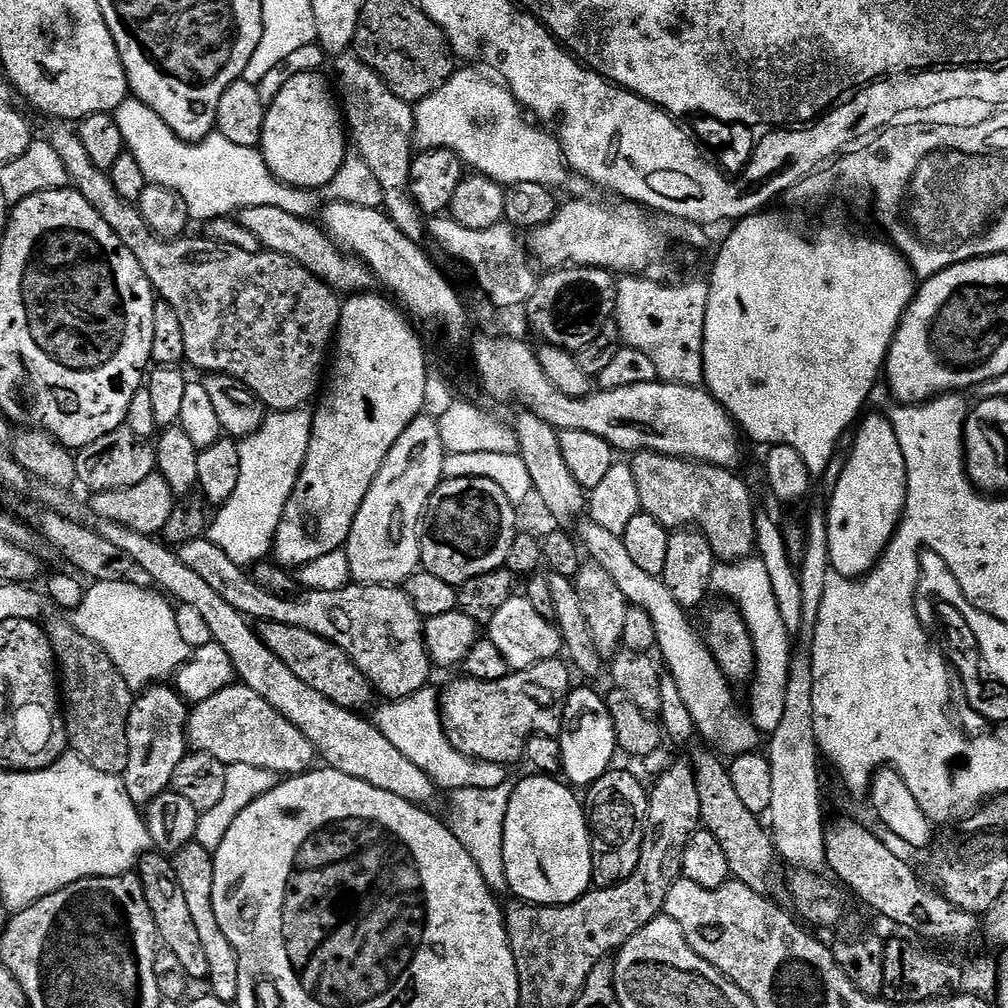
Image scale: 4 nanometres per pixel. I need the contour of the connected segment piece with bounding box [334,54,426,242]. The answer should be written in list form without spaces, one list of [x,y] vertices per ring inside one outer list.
[[[341,54],[335,57],[334,64],[336,64],[334,88],[338,93],[338,103],[342,109],[342,115],[350,129],[351,143],[360,159],[366,162],[366,166],[370,166],[374,178],[380,184],[380,189],[384,192],[383,207],[390,219],[398,226],[398,230],[402,230],[402,234],[406,234],[414,241],[423,241],[423,236],[426,236],[426,220],[420,207],[415,204],[411,194],[408,193],[408,179],[414,159],[412,148],[414,149],[416,135],[416,114],[413,105],[398,98],[398,94],[394,94],[394,90],[388,88],[388,83],[374,69],[366,66],[366,62],[362,62],[355,54]]]

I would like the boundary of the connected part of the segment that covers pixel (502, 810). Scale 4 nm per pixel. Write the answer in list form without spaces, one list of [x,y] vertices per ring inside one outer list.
[[[508,782],[502,786],[494,786],[490,790],[459,789],[455,793],[456,805],[452,808],[452,820],[450,819],[452,833],[456,835],[458,842],[462,842],[462,846],[466,846],[482,878],[496,894],[509,891],[504,861],[504,823],[506,822],[506,810],[510,806],[512,790],[513,785]]]

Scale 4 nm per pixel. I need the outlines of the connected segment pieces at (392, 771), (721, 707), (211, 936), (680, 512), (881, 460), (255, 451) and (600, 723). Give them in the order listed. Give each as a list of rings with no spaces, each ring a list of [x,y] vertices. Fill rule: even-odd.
[[[100,520],[98,531],[102,538],[126,550],[133,565],[137,569],[141,568],[161,593],[167,594],[177,605],[186,604],[198,610],[210,627],[213,641],[222,646],[231,658],[237,679],[266,698],[288,721],[294,722],[310,738],[323,760],[325,758],[327,767],[342,774],[350,774],[362,782],[370,782],[370,786],[378,786],[378,790],[398,794],[398,798],[417,806],[427,805],[427,800],[438,795],[436,783],[425,772],[418,770],[418,766],[414,766],[414,762],[410,762],[402,750],[394,750],[394,746],[390,746],[390,738],[377,730],[371,719],[363,720],[359,711],[338,706],[298,678],[269,650],[259,633],[254,628],[252,630],[249,619],[221,598],[201,576],[194,574],[194,570],[190,570],[190,566],[186,566],[186,562],[182,562],[173,549],[171,552],[166,545],[159,544],[156,536],[136,532],[112,520]]]
[[[591,518],[578,520],[574,530],[587,557],[608,572],[628,604],[641,608],[650,616],[653,632],[656,635],[655,647],[660,650],[660,656],[664,659],[663,667],[666,672],[677,683],[682,702],[686,704],[686,709],[689,710],[695,724],[695,731],[700,736],[702,734],[706,739],[713,740],[722,751],[729,752],[729,757],[732,758],[757,751],[762,744],[762,733],[756,729],[756,725],[745,713],[743,716],[732,705],[729,688],[731,685],[728,678],[713,660],[711,652],[708,651],[697,631],[695,634],[692,630],[686,609],[678,602],[674,602],[674,596],[666,589],[663,579],[647,574],[637,567],[628,555],[623,537],[603,529]]]
[[[195,842],[182,846],[171,857],[174,866],[174,874],[178,878],[178,886],[182,886],[182,894],[190,909],[190,920],[202,941],[206,962],[210,962],[207,983],[212,984],[211,995],[216,996],[229,1006],[235,1005],[238,994],[238,954],[234,946],[230,946],[230,938],[222,934],[222,926],[218,926],[218,918],[214,914],[214,853],[206,850],[206,846]]]
[[[638,452],[631,457],[634,482],[642,512],[652,515],[667,530],[679,530],[691,526],[707,538],[717,561],[733,562],[753,555],[755,540],[755,509],[748,488],[735,475],[735,471],[713,464],[698,464],[694,460],[679,460],[677,456],[663,456],[657,452]]]
[[[887,415],[867,416],[855,425],[852,449],[838,482],[830,489],[832,501],[826,507],[831,571],[853,578],[866,575],[880,560],[900,524],[908,493],[906,462],[891,419]]]
[[[308,410],[272,412],[265,415],[251,436],[239,441],[241,474],[237,489],[217,511],[220,513],[206,532],[207,539],[213,540],[235,564],[252,566],[273,551],[284,507],[304,465],[312,437],[312,418]]]
[[[573,687],[564,702],[564,724],[558,739],[562,750],[562,776],[569,785],[584,790],[605,776],[613,767],[612,759],[618,756],[616,731],[607,699],[592,688]]]

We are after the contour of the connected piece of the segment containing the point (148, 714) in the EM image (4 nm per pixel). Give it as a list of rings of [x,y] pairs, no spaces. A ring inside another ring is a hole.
[[[160,682],[155,686],[149,686],[133,699],[130,718],[126,726],[126,742],[128,743],[128,761],[122,777],[130,798],[137,806],[146,806],[154,798],[169,791],[174,778],[174,770],[178,770],[178,762],[188,755],[190,745],[188,742],[188,713],[189,701],[185,700],[175,687]]]

